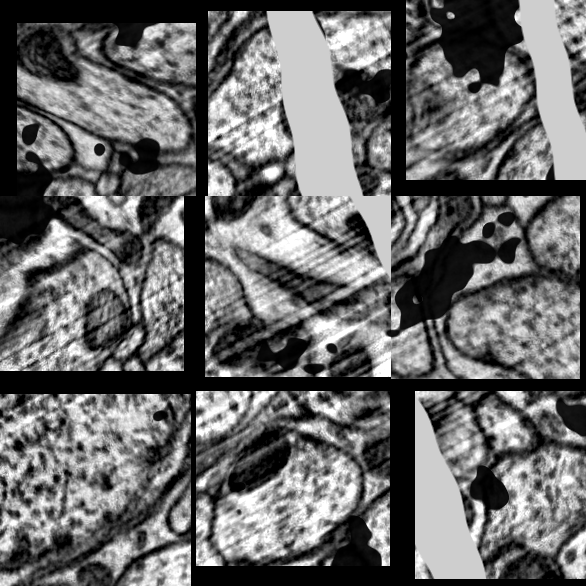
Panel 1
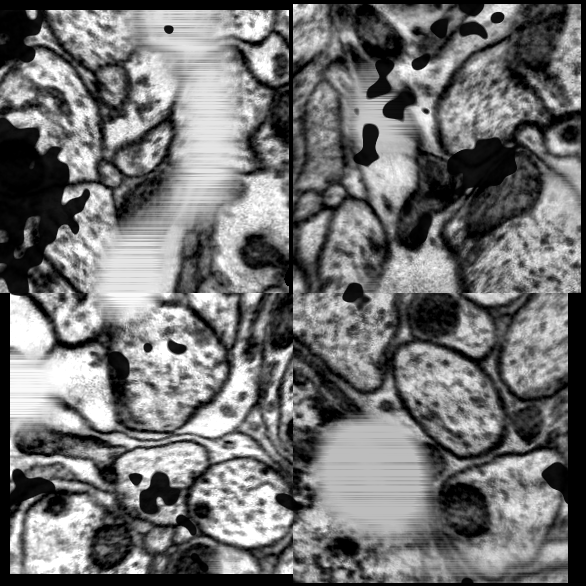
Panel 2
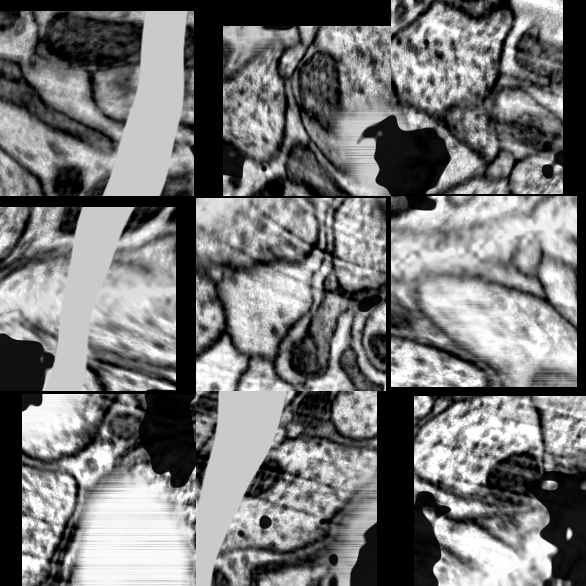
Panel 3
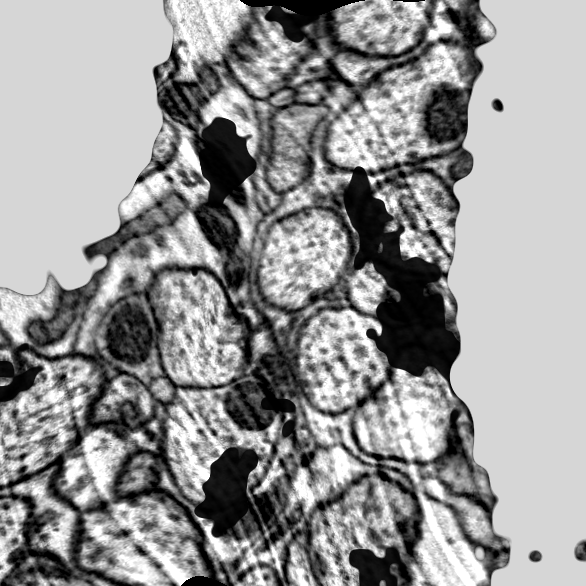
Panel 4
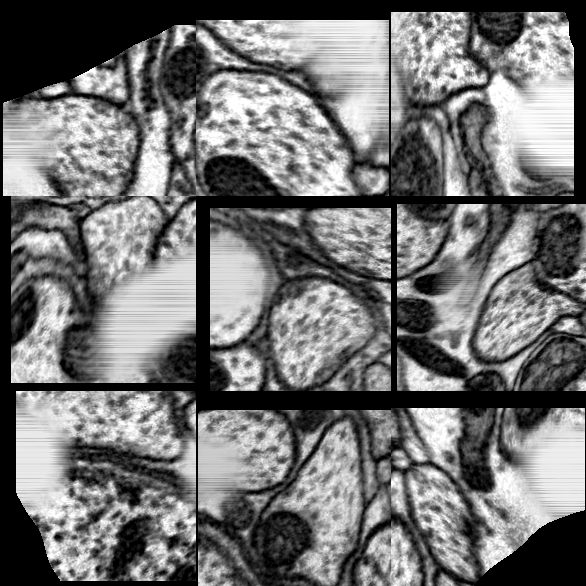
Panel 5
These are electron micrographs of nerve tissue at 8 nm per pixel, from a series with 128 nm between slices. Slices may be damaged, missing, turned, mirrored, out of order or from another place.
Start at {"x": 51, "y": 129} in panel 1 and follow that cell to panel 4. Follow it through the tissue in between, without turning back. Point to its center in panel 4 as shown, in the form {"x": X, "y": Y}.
{"x": 386, "y": 9}

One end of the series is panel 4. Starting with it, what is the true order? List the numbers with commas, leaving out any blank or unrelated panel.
4, 2, 5, 3, 1

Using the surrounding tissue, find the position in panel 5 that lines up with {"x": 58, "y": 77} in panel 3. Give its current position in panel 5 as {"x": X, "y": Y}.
{"x": 523, "y": 238}

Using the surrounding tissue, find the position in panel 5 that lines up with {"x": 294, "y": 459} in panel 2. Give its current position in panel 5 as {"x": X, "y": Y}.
{"x": 126, "y": 566}

